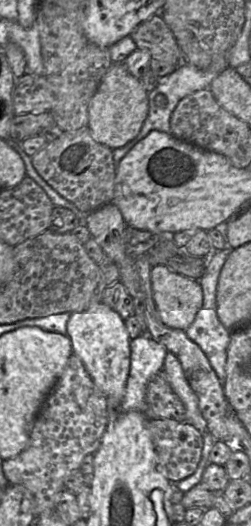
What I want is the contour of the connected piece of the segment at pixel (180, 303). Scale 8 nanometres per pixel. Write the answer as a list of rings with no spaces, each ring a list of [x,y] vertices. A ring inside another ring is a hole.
[[[165,265],[151,268],[154,301],[162,322],[186,331],[196,319],[203,303],[198,280],[180,275]]]

